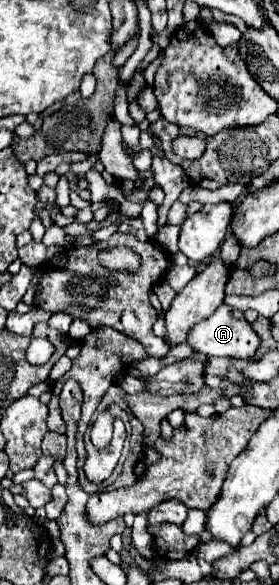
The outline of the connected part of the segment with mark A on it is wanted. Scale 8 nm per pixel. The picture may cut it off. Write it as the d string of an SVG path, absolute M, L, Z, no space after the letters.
M222 304L210 318L206 318L204 322L198 322L190 330L186 344L192 346L194 352L200 352L200 354L206 354L206 356L226 356L226 358L248 360L258 350L260 338L256 336L252 326L244 320L244 314L240 310L234 310L226 304Z

